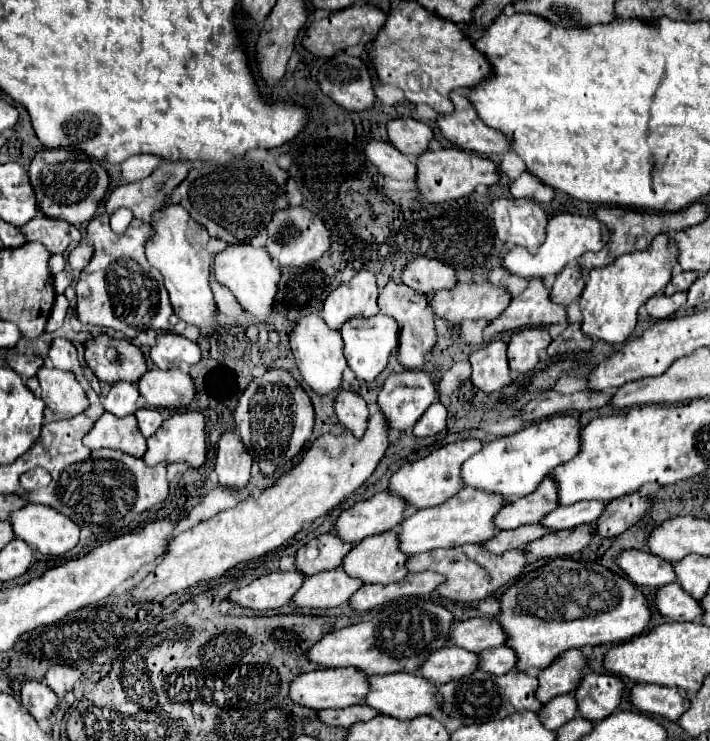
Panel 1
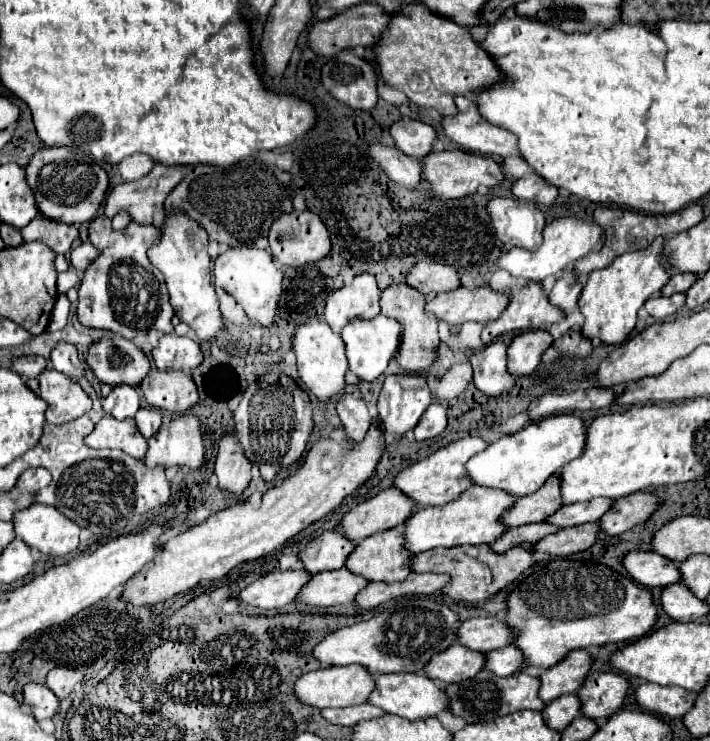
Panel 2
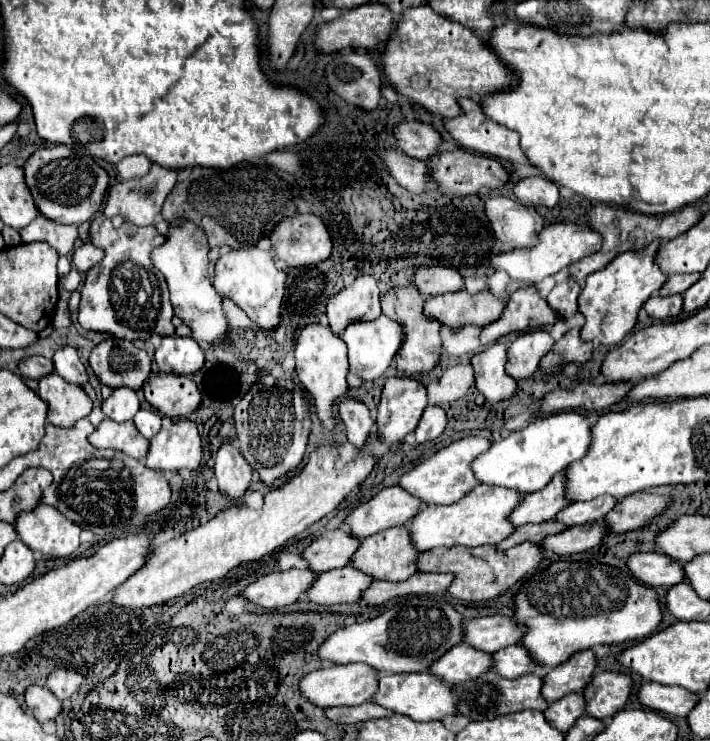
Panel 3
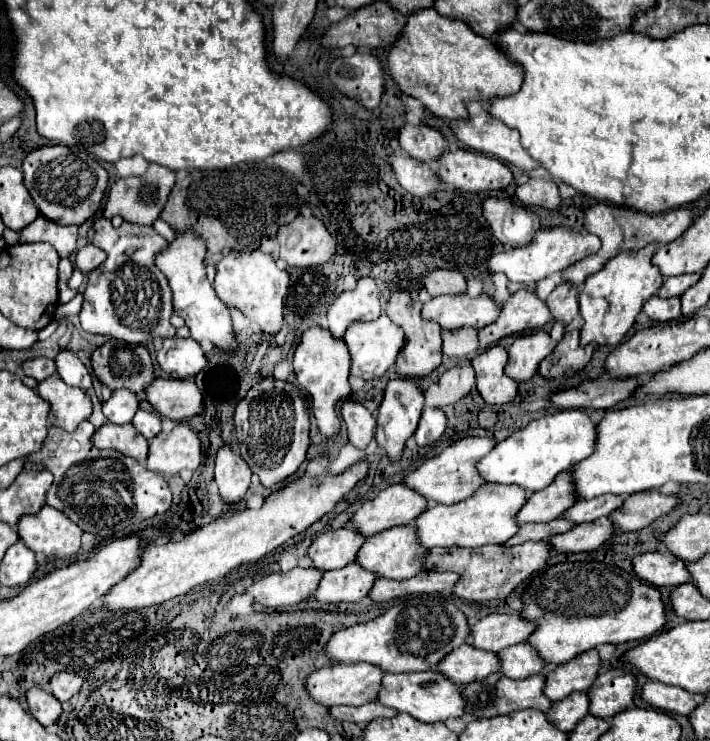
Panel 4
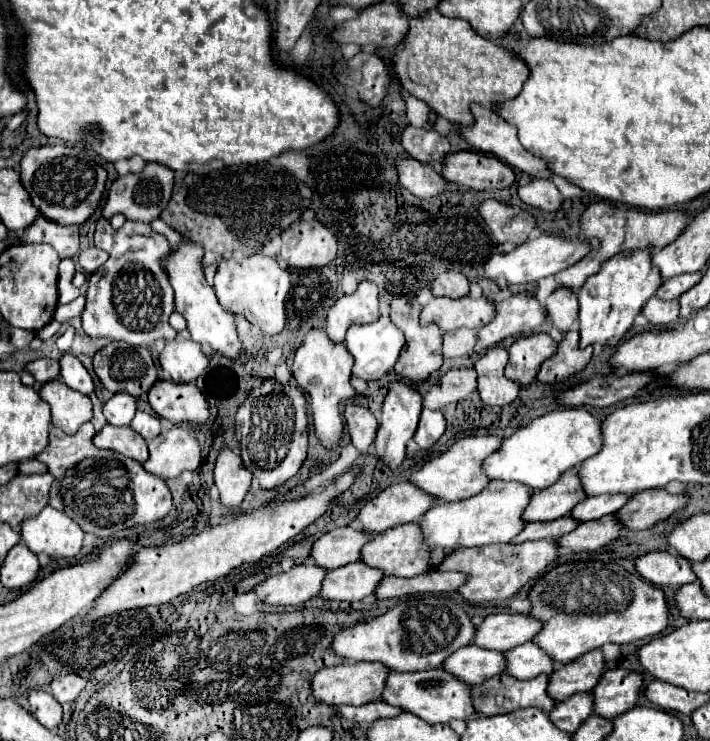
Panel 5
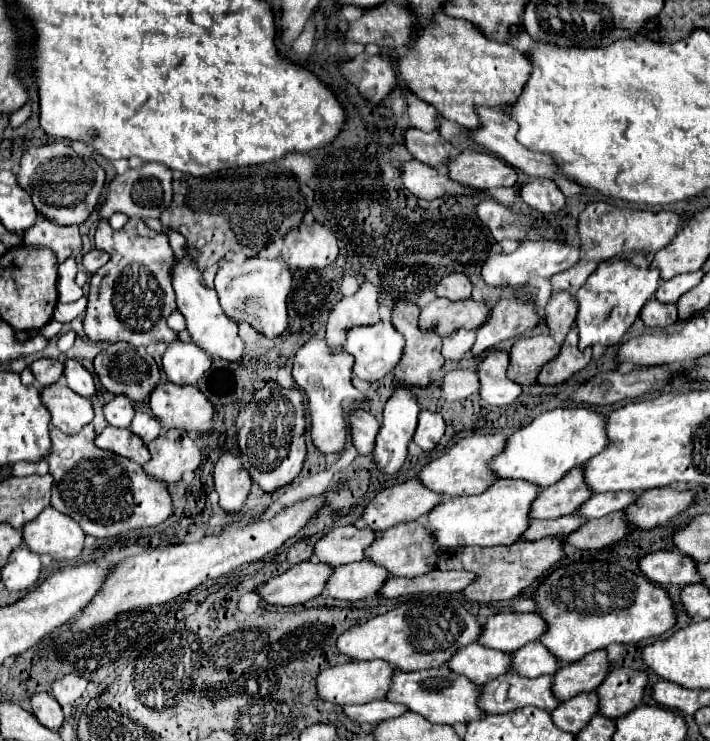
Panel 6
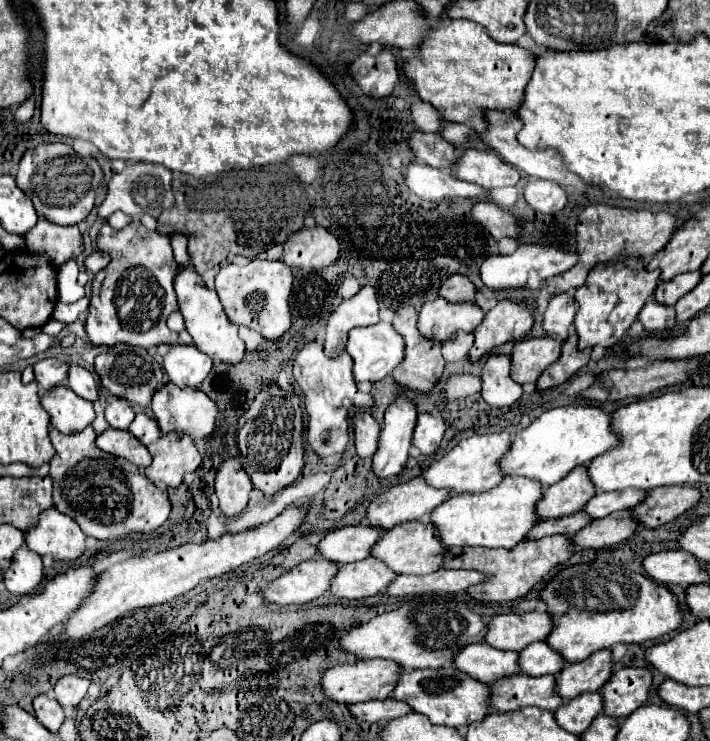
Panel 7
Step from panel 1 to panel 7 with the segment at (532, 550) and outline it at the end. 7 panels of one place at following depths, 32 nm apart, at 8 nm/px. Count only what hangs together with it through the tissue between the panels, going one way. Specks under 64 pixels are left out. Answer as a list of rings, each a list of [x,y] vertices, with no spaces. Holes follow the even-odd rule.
[[[628,510],[614,512],[610,516],[592,520],[580,532],[572,536],[572,544],[578,548],[606,548],[630,538],[638,530],[638,524],[632,520]]]

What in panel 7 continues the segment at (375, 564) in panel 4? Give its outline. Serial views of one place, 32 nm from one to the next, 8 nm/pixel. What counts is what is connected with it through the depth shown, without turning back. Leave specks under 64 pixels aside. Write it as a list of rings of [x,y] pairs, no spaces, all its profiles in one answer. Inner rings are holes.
[[[414,520],[414,522],[404,522],[404,524],[398,524],[398,526],[386,530],[384,536],[372,546],[370,554],[376,560],[384,562],[396,574],[420,576],[420,574],[436,572],[440,568],[444,546],[440,544],[440,540],[436,540],[436,530],[432,528],[432,524]]]

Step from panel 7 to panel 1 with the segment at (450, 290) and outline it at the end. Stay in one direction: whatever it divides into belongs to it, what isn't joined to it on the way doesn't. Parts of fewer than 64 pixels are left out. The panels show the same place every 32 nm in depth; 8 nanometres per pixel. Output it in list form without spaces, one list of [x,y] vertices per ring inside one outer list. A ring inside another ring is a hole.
[[[422,256],[422,258],[414,258],[402,268],[400,280],[410,288],[428,294],[430,290],[436,292],[440,288],[452,288],[456,276],[452,266]]]

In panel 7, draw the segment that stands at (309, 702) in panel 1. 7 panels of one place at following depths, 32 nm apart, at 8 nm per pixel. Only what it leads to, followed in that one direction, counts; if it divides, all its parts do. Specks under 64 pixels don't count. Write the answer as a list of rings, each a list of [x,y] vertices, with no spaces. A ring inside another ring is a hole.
[[[358,660],[354,664],[340,664],[324,672],[320,680],[322,694],[334,702],[340,704],[358,704],[358,702],[370,702],[370,700],[386,700],[396,684],[396,676],[400,676],[400,666],[392,664],[392,660]]]

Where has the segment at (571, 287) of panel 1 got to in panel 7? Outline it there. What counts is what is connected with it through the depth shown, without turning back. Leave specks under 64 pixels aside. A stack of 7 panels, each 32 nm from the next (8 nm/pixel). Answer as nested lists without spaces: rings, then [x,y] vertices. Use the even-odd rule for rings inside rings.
[[[554,294],[544,312],[544,330],[552,336],[566,338],[576,316],[576,302],[570,294]]]

